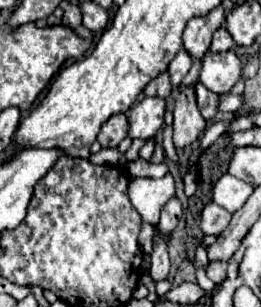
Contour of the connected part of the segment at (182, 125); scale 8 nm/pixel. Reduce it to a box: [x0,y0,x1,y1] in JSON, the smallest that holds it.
[174,85,206,149]

